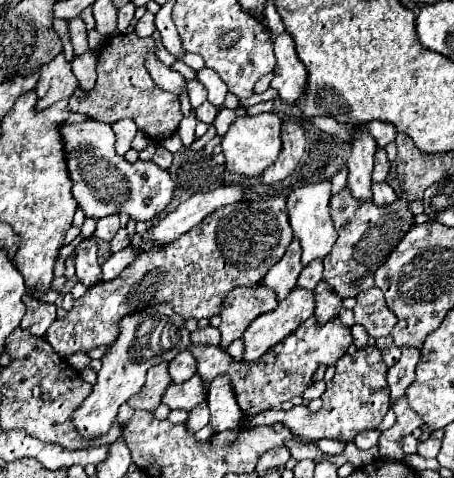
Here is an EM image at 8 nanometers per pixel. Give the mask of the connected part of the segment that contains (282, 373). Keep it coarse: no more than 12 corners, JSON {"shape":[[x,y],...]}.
{"shape":[[309,317],[255,363],[193,345],[209,385],[227,373],[241,411],[281,409],[353,343],[339,317]]}

